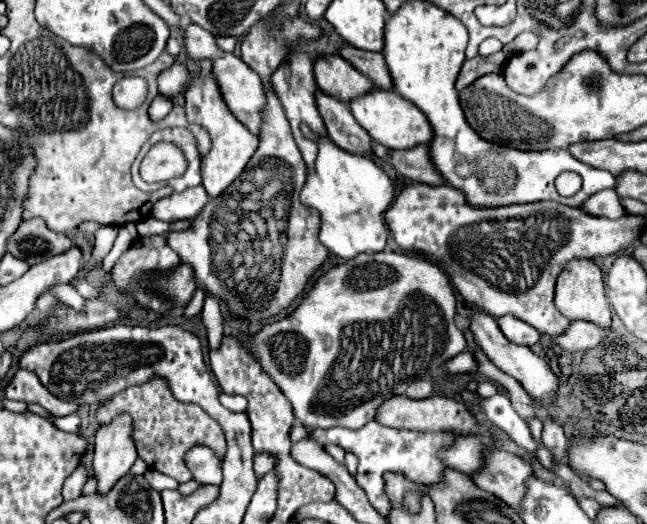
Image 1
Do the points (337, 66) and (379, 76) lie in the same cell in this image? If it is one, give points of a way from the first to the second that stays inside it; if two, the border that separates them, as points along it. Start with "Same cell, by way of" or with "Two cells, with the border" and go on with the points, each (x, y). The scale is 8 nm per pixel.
Two cells, with the border (339, 55), (351, 63), (357, 71), (366, 75), (374, 83), (374, 87)

